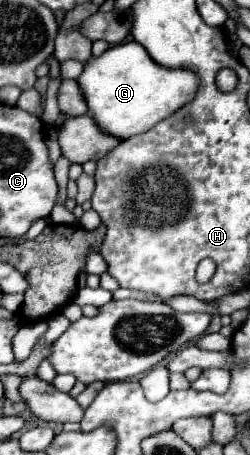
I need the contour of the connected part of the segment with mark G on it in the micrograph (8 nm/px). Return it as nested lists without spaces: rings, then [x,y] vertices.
[[[126,42],[108,48],[102,56],[90,58],[78,78],[90,106],[90,114],[108,134],[124,140],[154,128],[160,120],[172,116],[184,104],[192,102],[200,80],[194,72],[182,68],[164,68],[156,64],[138,42]]]

